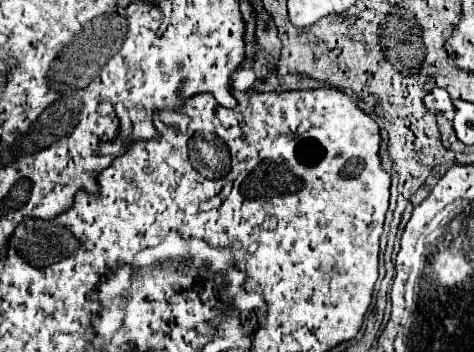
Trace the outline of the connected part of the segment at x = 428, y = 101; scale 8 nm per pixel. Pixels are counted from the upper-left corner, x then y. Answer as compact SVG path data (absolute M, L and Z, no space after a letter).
M433 88L425 98L423 98L425 108L429 108L431 112L447 112L453 110L453 102L449 98L449 94L441 88Z

